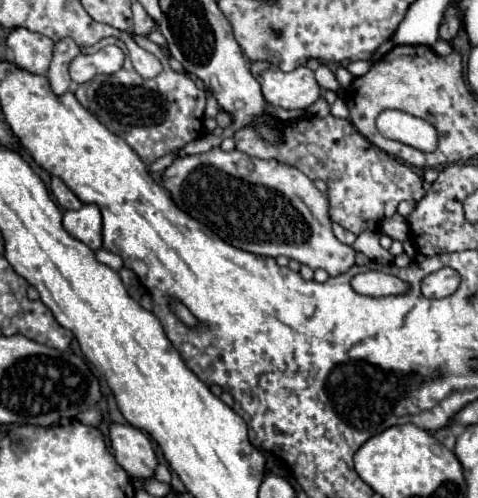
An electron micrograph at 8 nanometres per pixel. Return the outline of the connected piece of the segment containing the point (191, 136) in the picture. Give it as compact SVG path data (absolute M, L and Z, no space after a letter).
M147 37L135 39L139 47L151 51L161 63L163 71L159 77L143 79L131 67L131 59L125 57L123 67L109 79L109 75L97 75L93 81L79 85L75 97L79 103L89 109L111 133L123 137L143 159L145 165L151 165L167 153L183 149L189 141L195 141L203 135L203 109L205 93L185 75L175 73L169 67L169 61L159 45L151 43Z

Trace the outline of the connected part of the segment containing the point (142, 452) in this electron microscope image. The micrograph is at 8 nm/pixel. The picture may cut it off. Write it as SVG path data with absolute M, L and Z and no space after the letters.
M109 423L109 441L117 463L131 475L151 479L157 465L157 457L149 437L131 425Z

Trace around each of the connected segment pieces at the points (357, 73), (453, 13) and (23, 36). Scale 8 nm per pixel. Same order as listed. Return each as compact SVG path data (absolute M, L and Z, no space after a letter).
M367 59L367 61L355 61L355 63L349 63L349 65L347 65L347 71L349 71L353 77L361 77L361 75L365 75L365 73L371 69L371 65L373 65L371 59Z
M449 7L447 15L445 15L445 23L439 29L439 37L449 43L457 35L459 29L461 29L461 15L459 15L459 11L455 7Z
M13 29L7 37L7 47L13 51L13 63L19 69L35 75L45 75L53 55L53 41L45 35L27 29Z

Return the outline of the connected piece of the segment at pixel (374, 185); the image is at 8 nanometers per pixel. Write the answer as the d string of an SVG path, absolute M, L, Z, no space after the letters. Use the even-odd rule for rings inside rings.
M301 117L293 123L279 125L281 139L279 143L269 143L263 139L253 125L241 127L235 131L237 149L261 157L261 159L279 159L281 163L295 165L309 179L323 179L327 183L329 197L329 215L335 223L347 231L359 235L367 229L377 231L385 217L391 217L397 211L397 205L405 199L421 199L425 195L421 187L421 177L413 173L405 163L389 157L375 145L371 145L347 119L329 117ZM379 163L379 177L375 165Z

